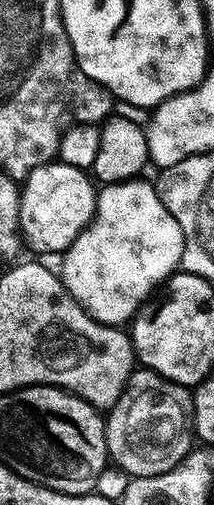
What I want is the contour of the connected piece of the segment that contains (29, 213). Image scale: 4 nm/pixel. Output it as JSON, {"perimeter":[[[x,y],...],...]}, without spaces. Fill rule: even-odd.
{"perimeter":[[[54,162],[39,166],[20,185],[19,222],[24,243],[33,252],[64,254],[93,221],[98,189],[90,173],[70,164]]]}

